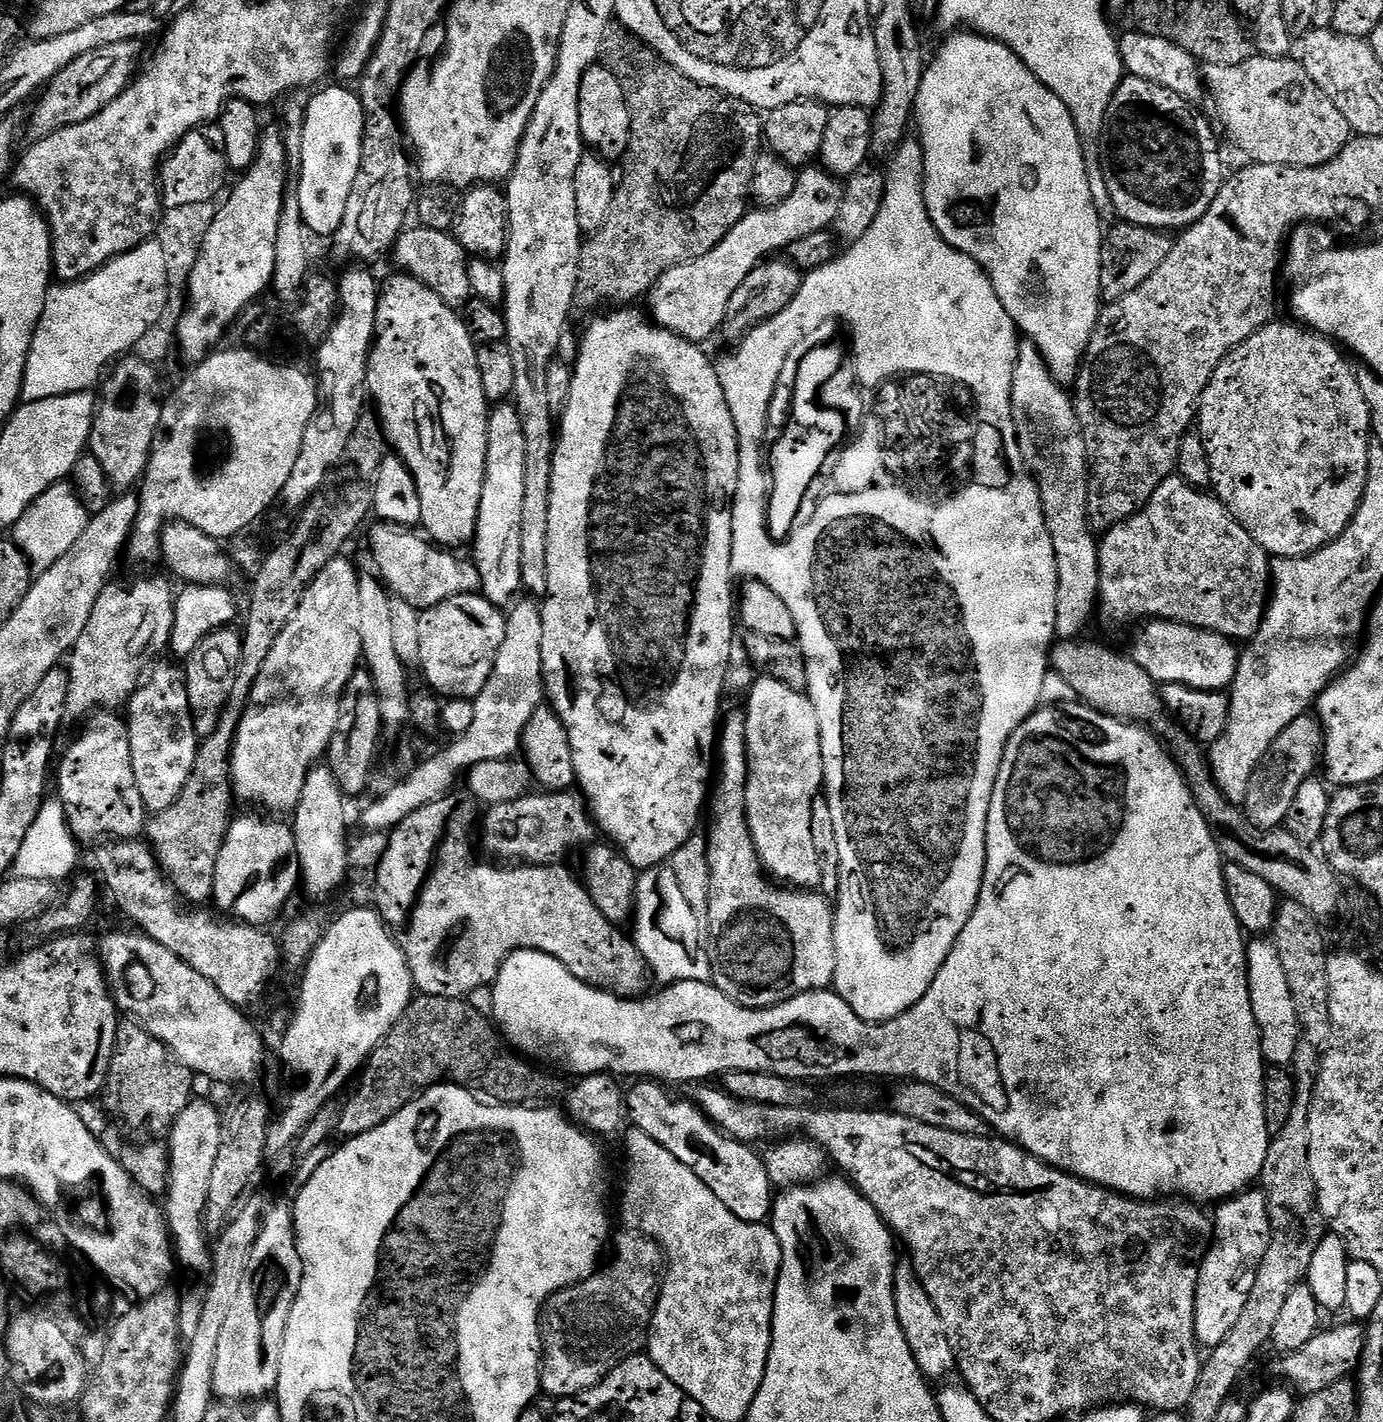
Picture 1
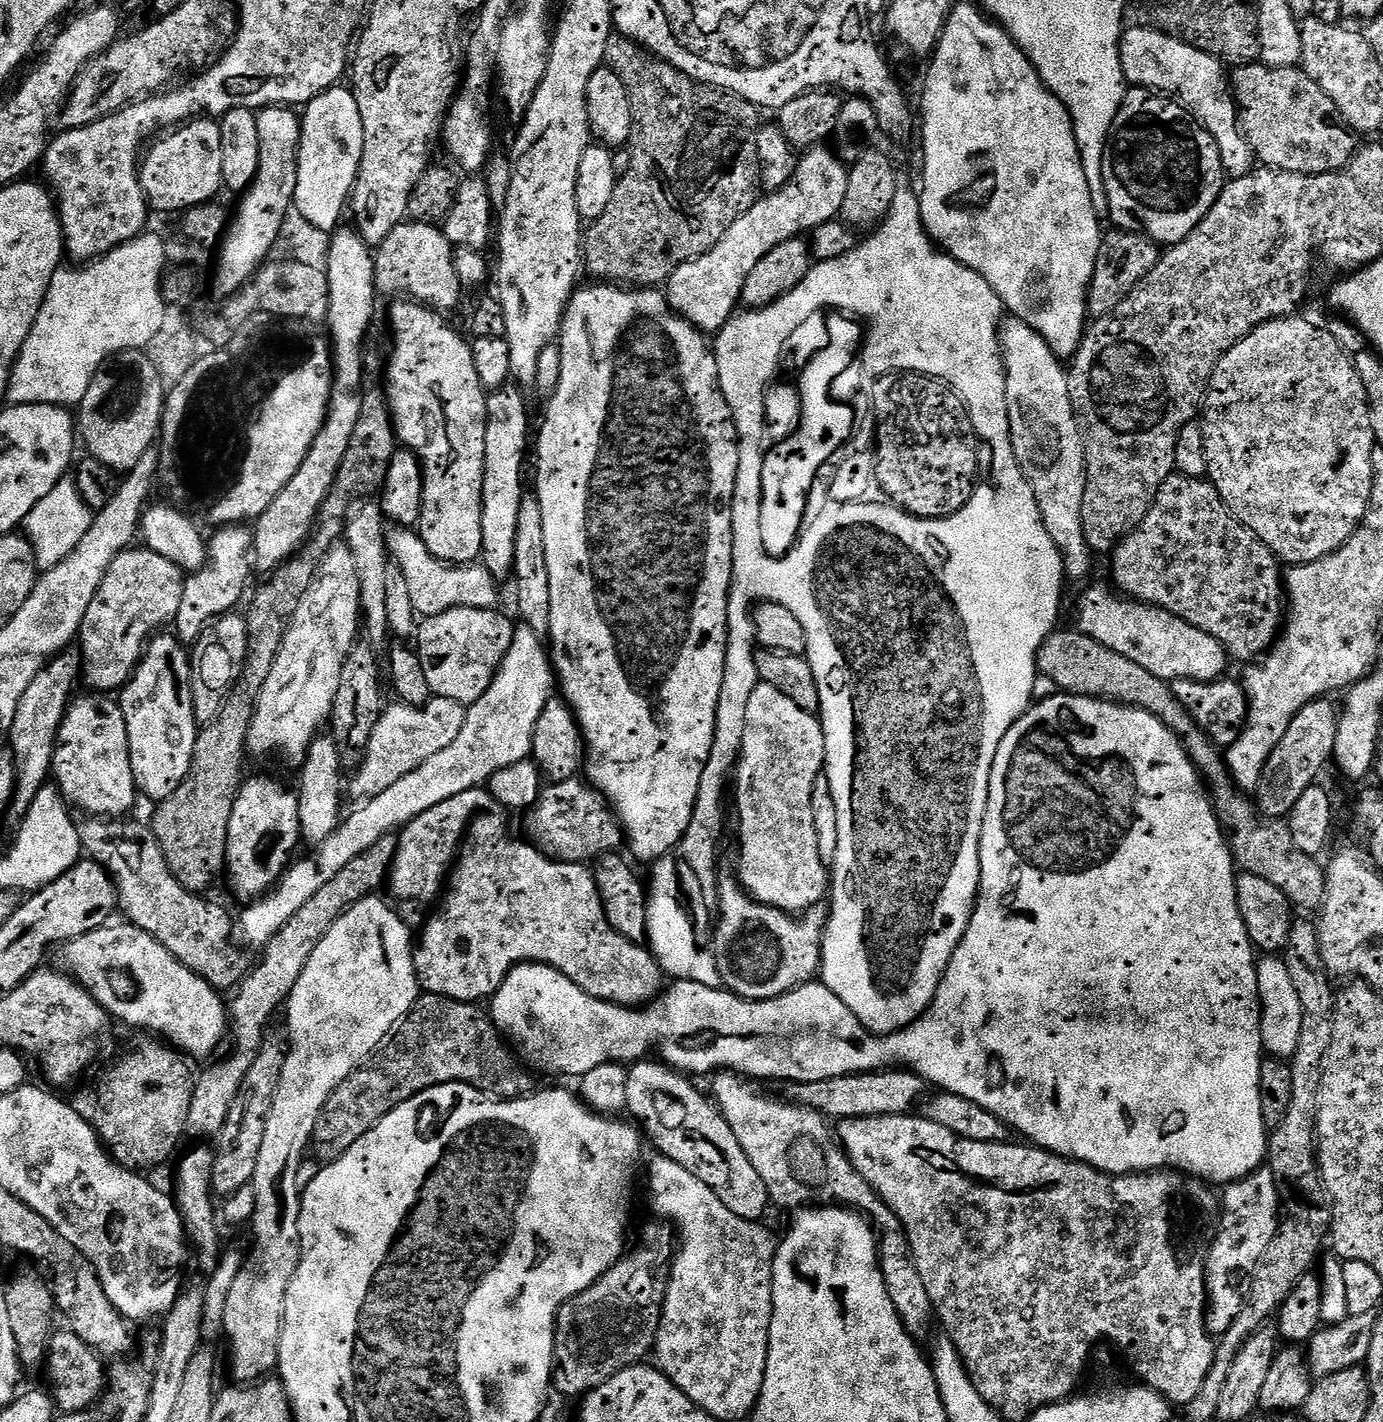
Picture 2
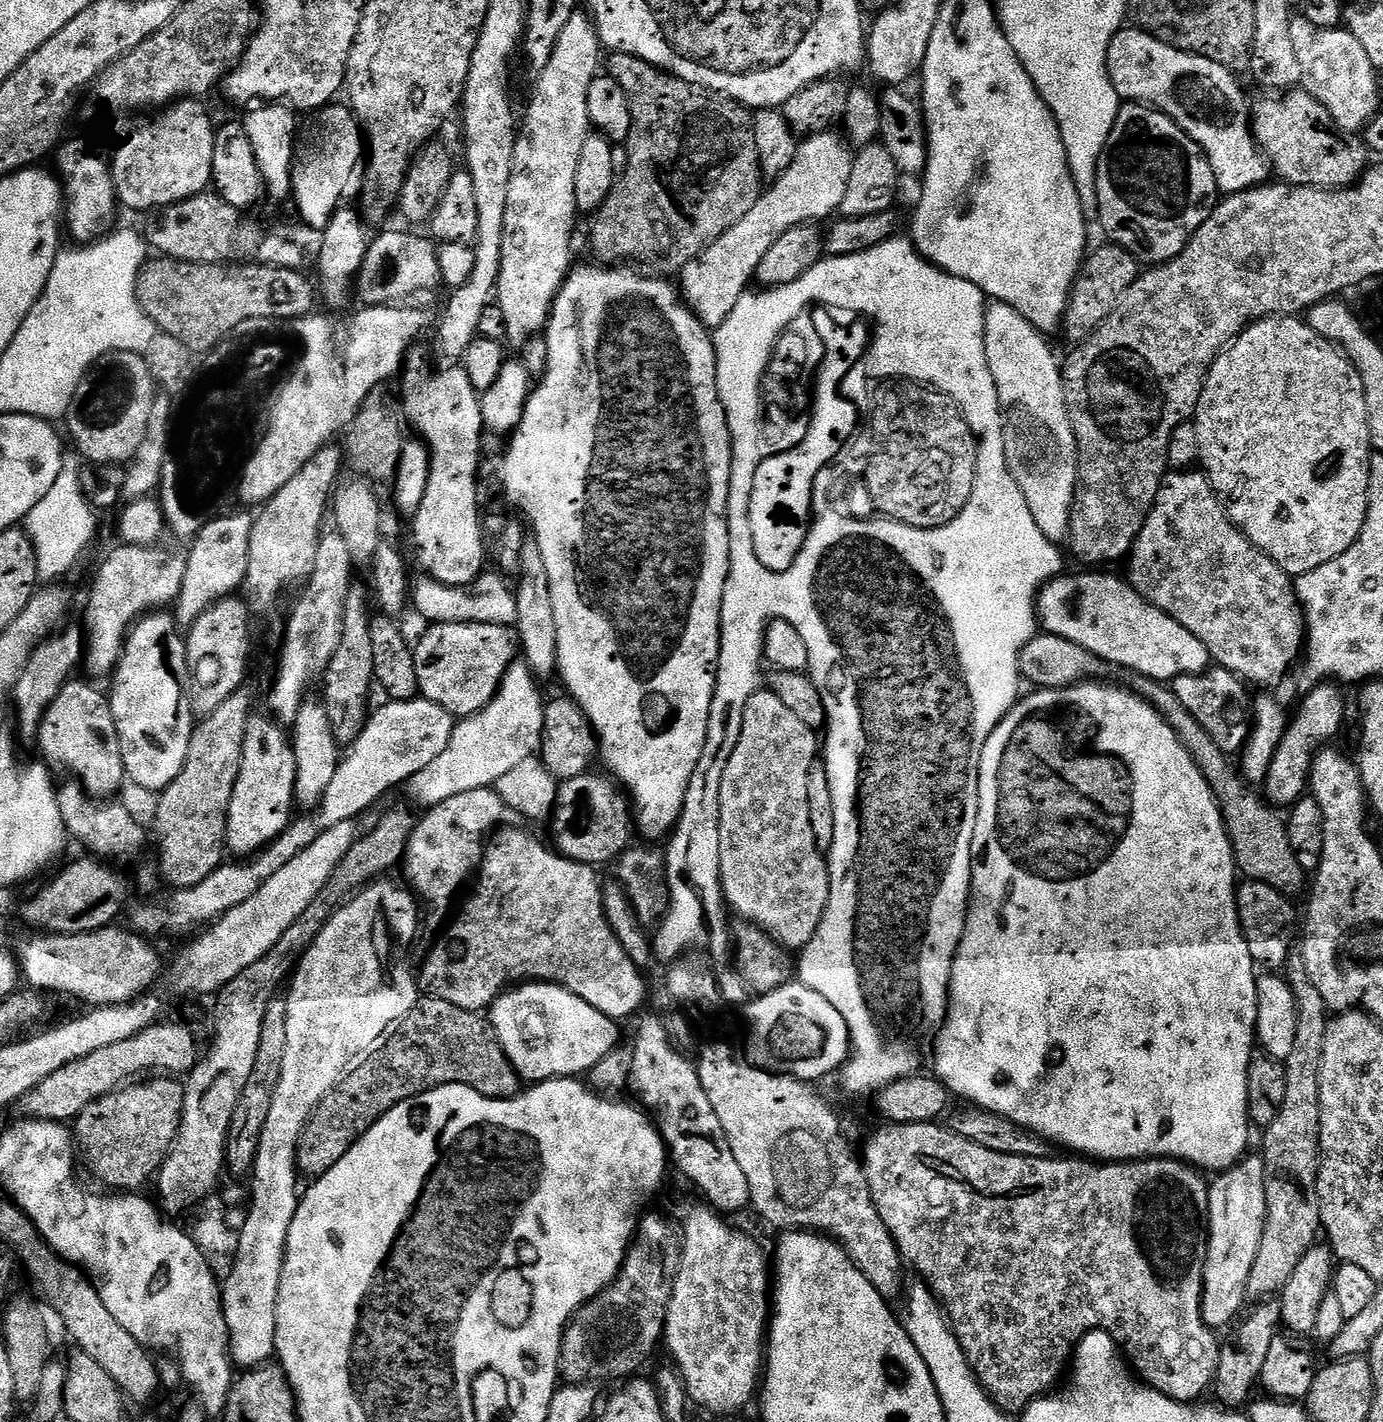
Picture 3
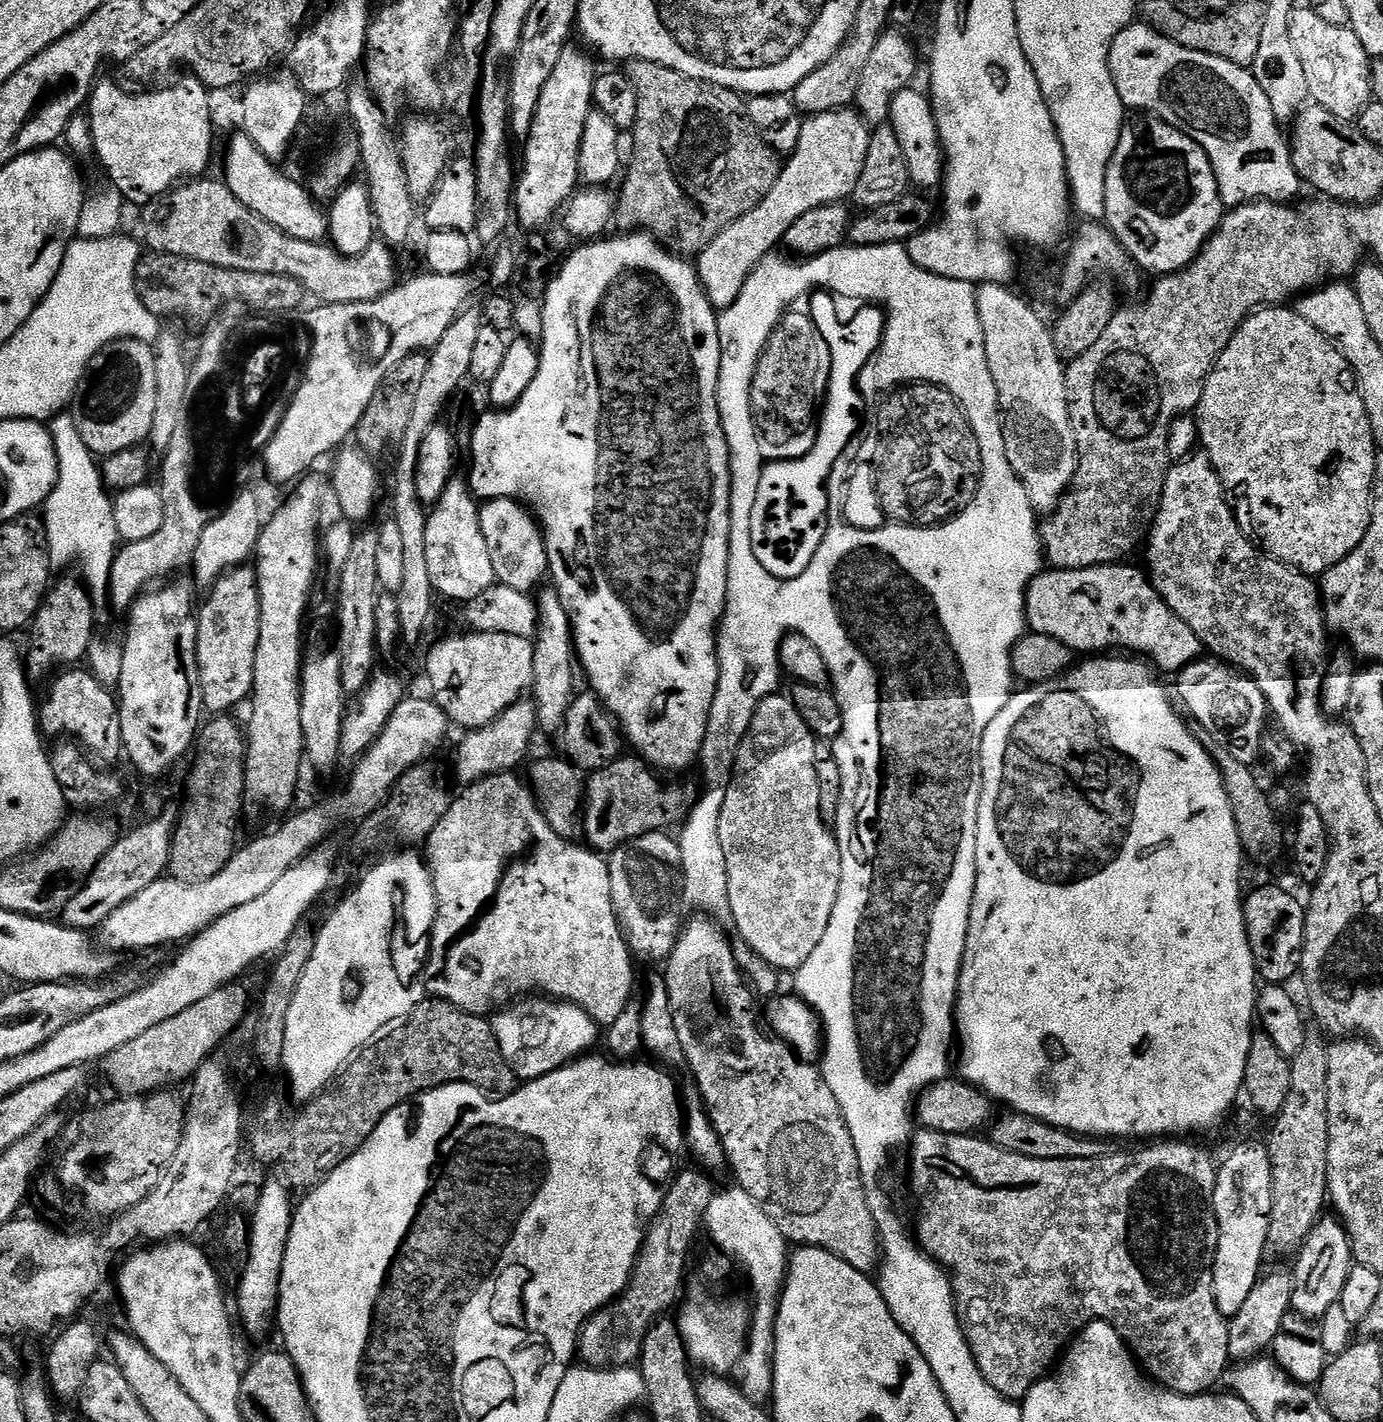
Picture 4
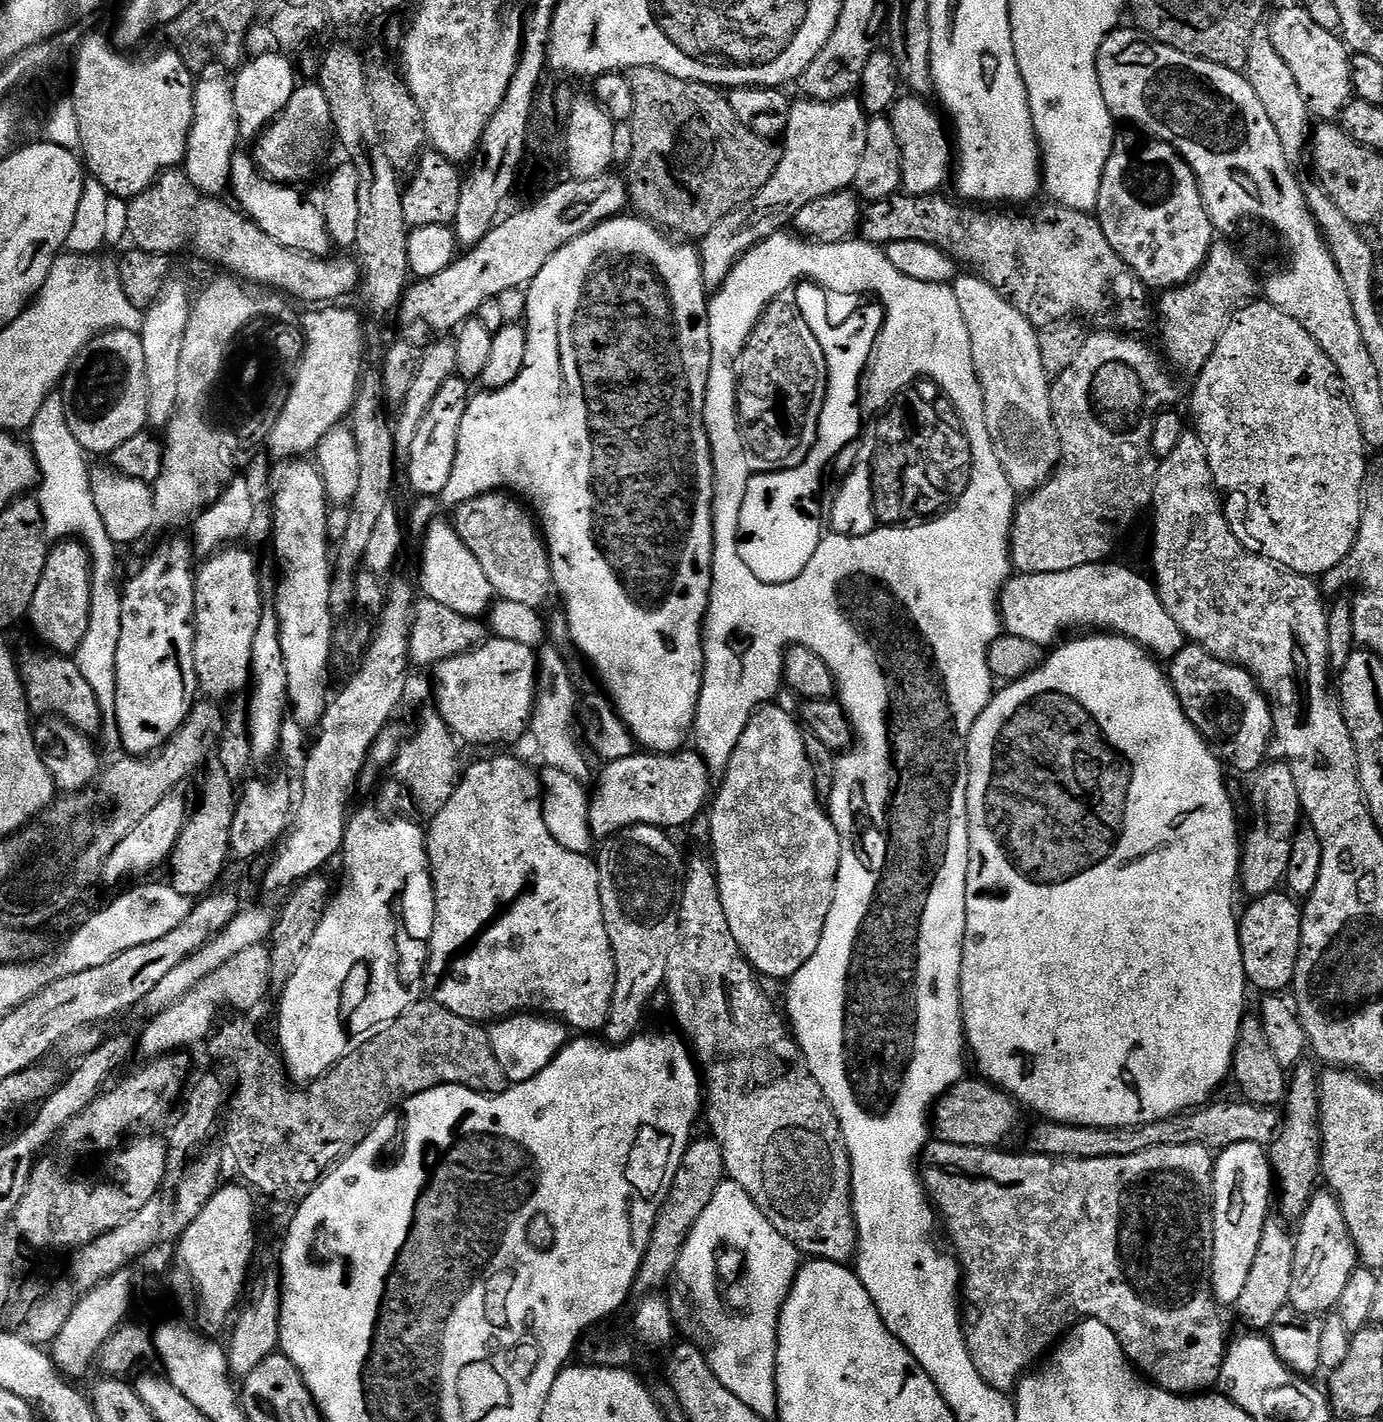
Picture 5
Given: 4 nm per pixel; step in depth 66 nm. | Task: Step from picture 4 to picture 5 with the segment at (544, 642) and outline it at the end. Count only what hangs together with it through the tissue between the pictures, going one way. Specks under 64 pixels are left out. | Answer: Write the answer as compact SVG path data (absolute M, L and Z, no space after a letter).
M541 647L538 652L536 705L532 707L530 736L536 739L536 748L540 751L541 758L545 760L543 763L547 767L566 770L566 774L578 778L581 782L588 782L588 779L589 781L593 779L592 768L588 765L589 753L582 747L577 729L576 732L572 729L572 723L575 720L577 723L578 720L576 688L572 685L572 676L568 673L568 664L564 661L563 654L556 648L548 647Z

